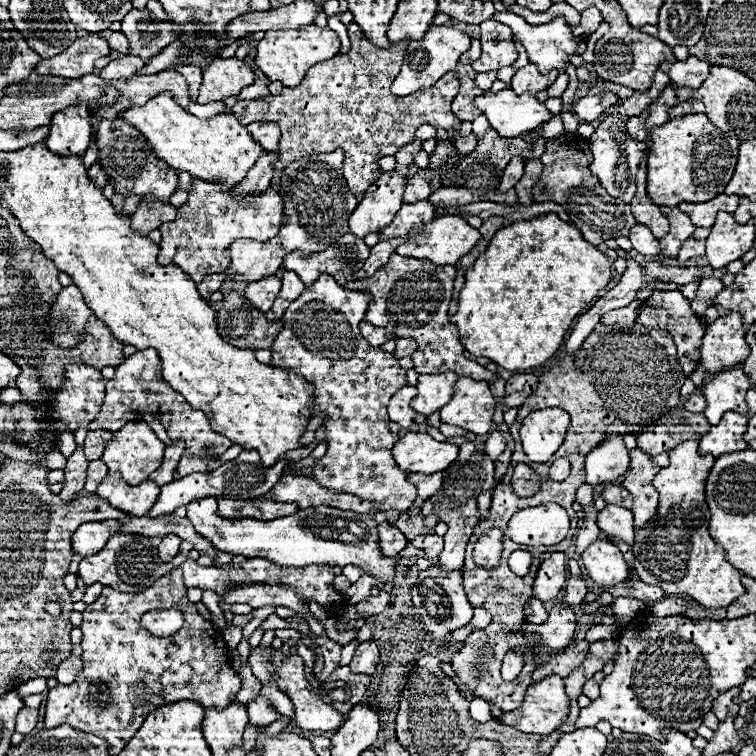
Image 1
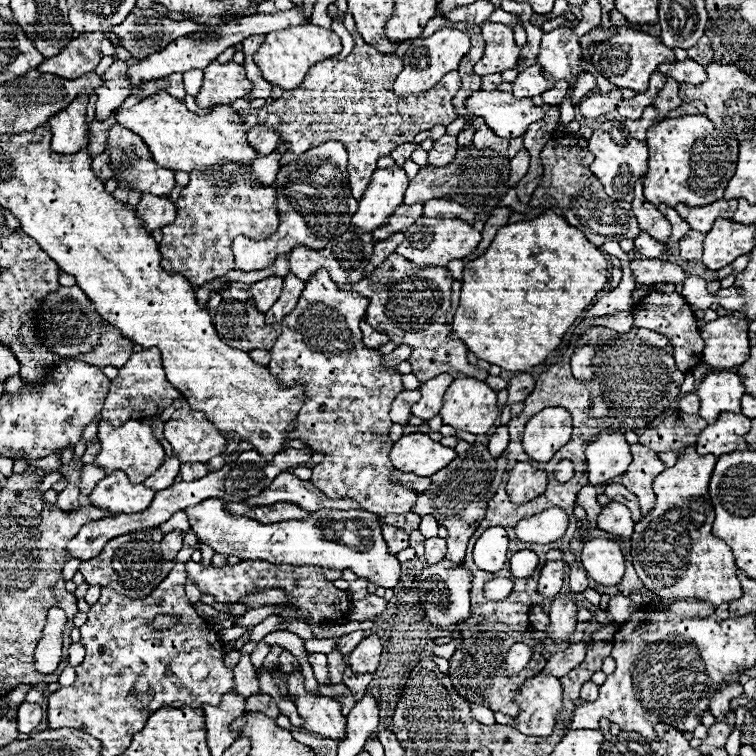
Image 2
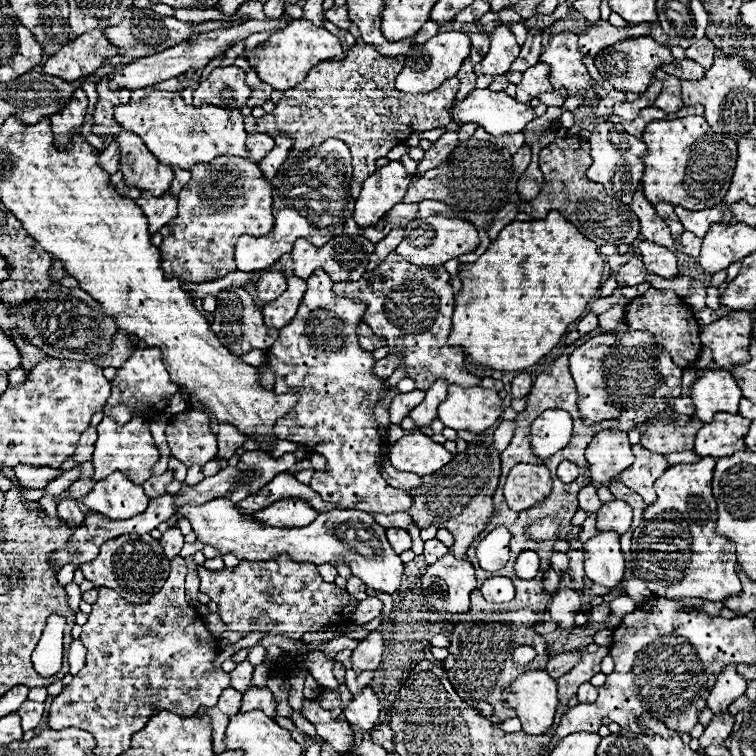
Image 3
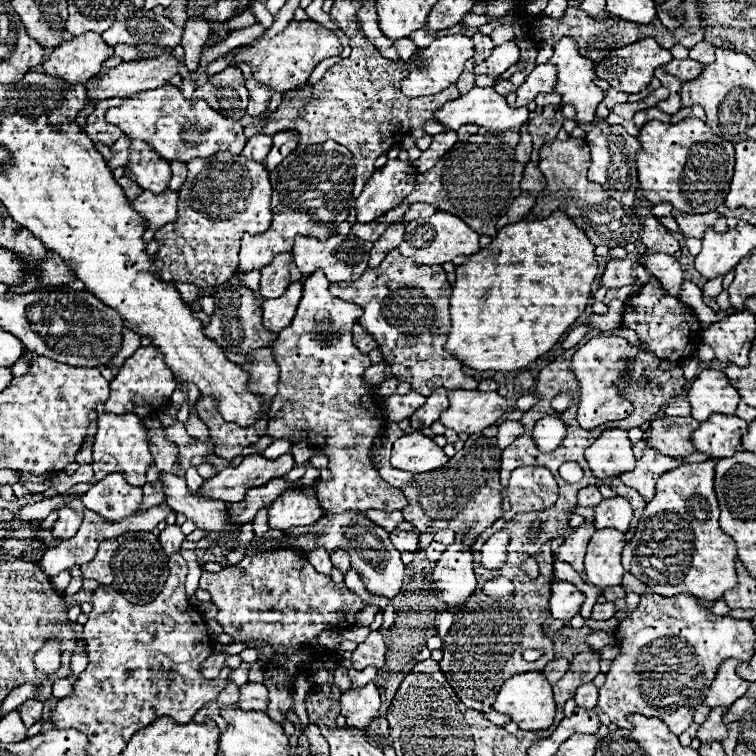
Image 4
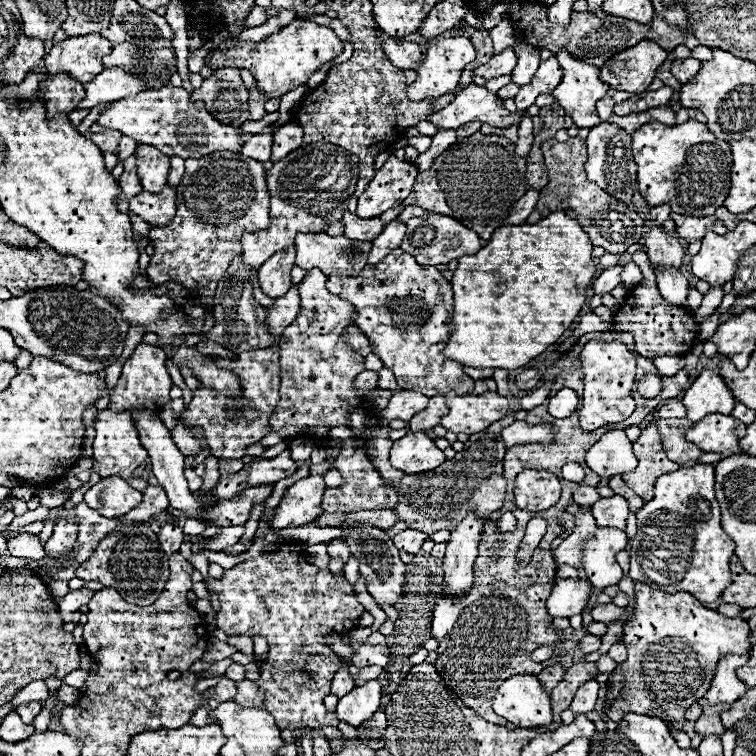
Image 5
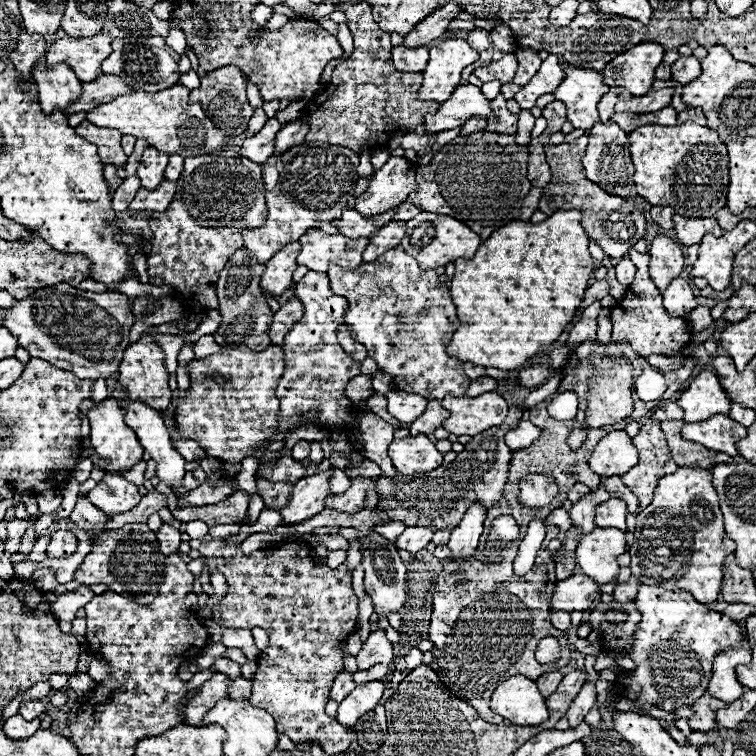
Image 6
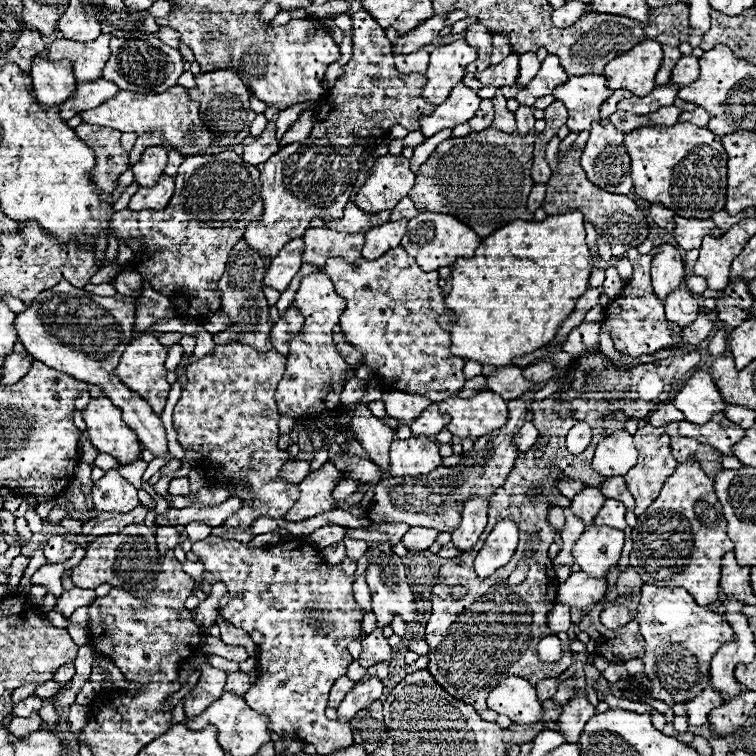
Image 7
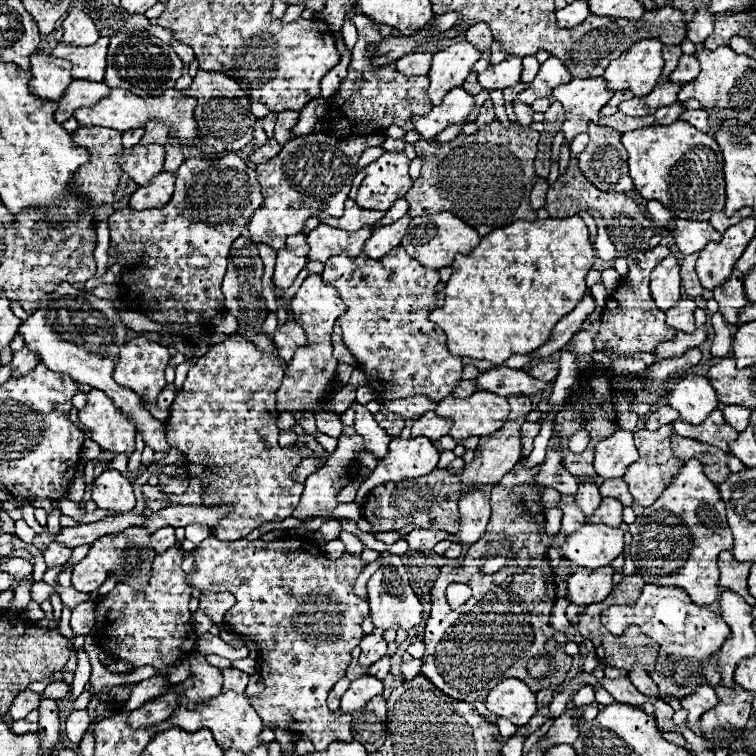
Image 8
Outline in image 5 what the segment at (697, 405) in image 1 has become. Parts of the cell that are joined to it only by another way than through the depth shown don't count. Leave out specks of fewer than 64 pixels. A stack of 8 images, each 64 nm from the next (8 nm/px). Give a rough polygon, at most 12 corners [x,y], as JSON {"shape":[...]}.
{"shape":[[668,400],[656,418],[684,418],[680,400]]}

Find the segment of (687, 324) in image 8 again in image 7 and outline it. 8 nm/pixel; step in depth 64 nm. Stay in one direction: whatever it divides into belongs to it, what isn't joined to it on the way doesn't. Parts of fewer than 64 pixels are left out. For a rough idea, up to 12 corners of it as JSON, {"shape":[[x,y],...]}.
{"shape":[[680,286],[666,300],[666,318],[692,326],[698,302]]}

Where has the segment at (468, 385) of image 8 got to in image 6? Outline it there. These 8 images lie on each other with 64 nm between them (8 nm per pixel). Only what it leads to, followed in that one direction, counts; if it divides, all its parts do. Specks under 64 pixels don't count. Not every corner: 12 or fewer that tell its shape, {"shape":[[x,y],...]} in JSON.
{"shape":[[480,376],[470,382],[464,396],[494,392],[496,380]]}

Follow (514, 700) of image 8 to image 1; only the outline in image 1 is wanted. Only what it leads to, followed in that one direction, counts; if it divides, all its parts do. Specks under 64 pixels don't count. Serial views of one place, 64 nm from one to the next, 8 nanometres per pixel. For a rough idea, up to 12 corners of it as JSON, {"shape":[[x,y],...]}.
{"shape":[[560,676],[530,684],[514,714],[498,720],[528,734],[552,734],[568,716]]}

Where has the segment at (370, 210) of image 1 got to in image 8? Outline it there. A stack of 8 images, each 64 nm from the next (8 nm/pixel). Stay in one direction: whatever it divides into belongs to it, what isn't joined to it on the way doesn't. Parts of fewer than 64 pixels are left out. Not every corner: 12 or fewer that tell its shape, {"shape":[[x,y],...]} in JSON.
{"shape":[[384,152],[364,168],[356,202],[388,210],[412,188],[410,158]]}

